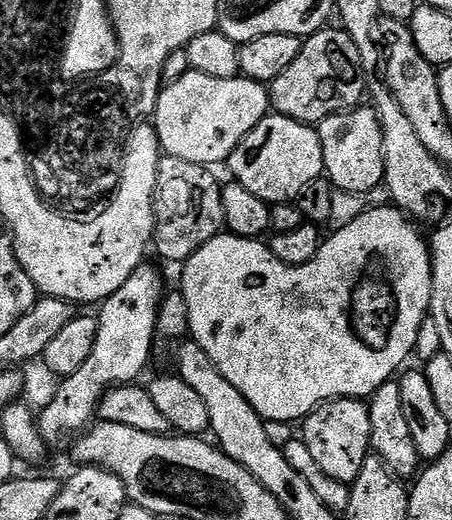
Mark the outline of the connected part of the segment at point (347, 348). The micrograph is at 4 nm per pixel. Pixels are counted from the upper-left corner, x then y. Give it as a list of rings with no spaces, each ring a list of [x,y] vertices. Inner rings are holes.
[[[386,204],[378,210],[367,208],[357,219],[352,220],[351,224],[332,231],[322,241],[315,260],[302,266],[288,266],[283,264],[283,260],[275,260],[275,256],[264,241],[256,238],[241,238],[237,234],[222,232],[207,244],[203,244],[199,252],[195,252],[183,263],[182,270],[185,271],[181,274],[179,290],[187,300],[189,334],[192,341],[197,342],[199,348],[207,352],[207,356],[211,356],[215,368],[219,368],[219,372],[223,372],[223,376],[227,376],[227,380],[231,380],[231,384],[235,384],[235,388],[243,392],[245,399],[266,420],[297,424],[308,418],[318,406],[325,402],[334,402],[337,398],[368,400],[383,383],[390,381],[406,365],[404,362],[408,360],[409,354],[411,358],[416,351],[419,328],[429,317],[433,263],[428,241],[420,232],[422,233],[406,215],[392,205]]]

